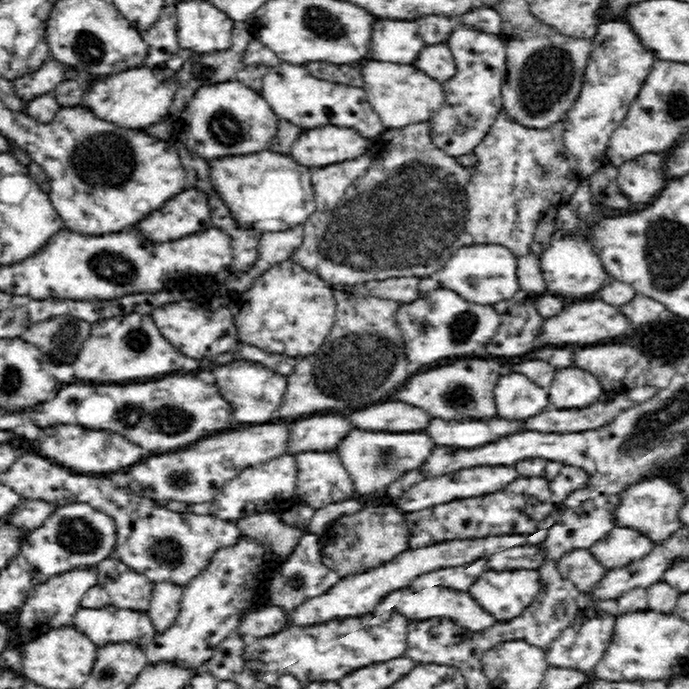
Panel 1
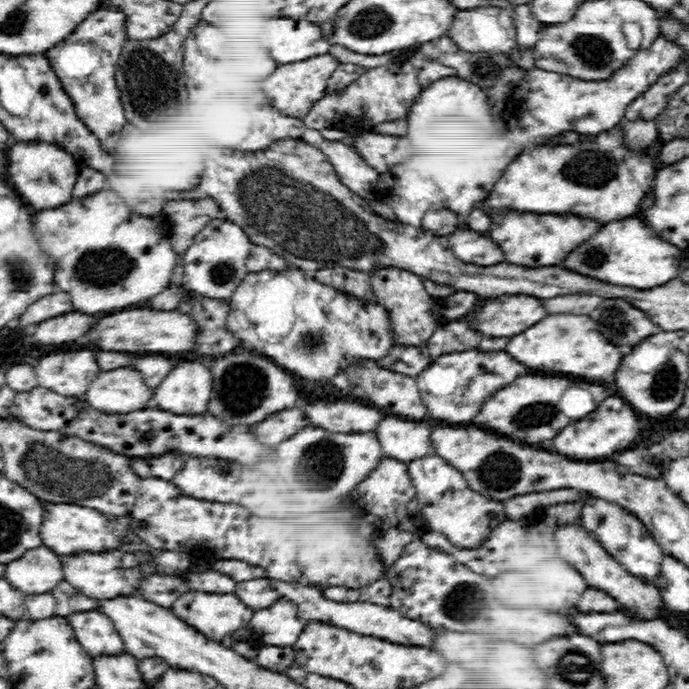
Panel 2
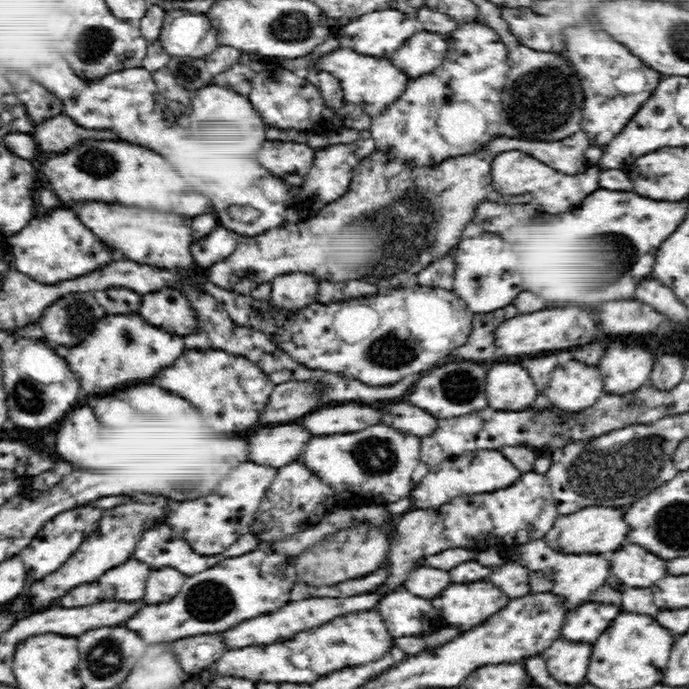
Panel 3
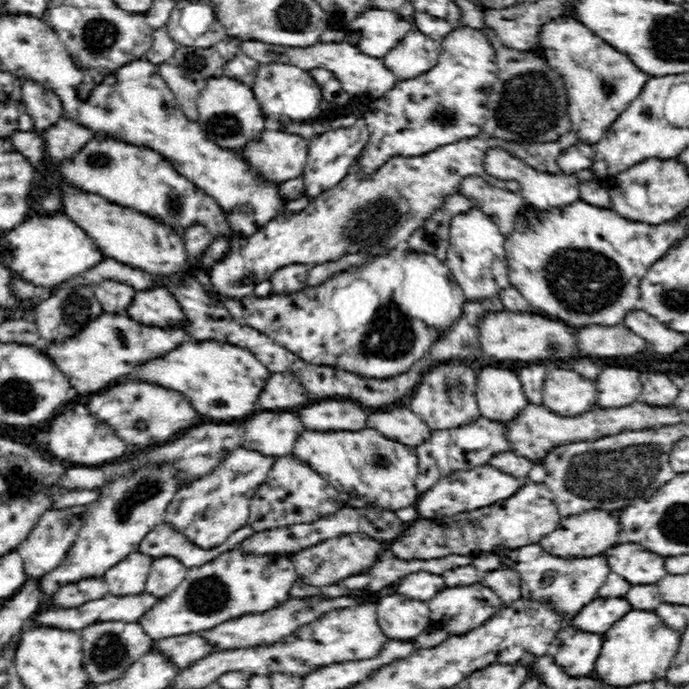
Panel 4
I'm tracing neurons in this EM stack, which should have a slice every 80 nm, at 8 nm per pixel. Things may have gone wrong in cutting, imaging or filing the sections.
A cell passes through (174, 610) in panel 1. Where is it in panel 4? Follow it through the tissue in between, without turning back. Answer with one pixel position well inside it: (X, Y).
(166, 574)

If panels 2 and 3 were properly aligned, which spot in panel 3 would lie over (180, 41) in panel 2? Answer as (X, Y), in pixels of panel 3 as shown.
(512, 44)

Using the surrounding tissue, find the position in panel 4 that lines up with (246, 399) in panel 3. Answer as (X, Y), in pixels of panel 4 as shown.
(250, 386)

